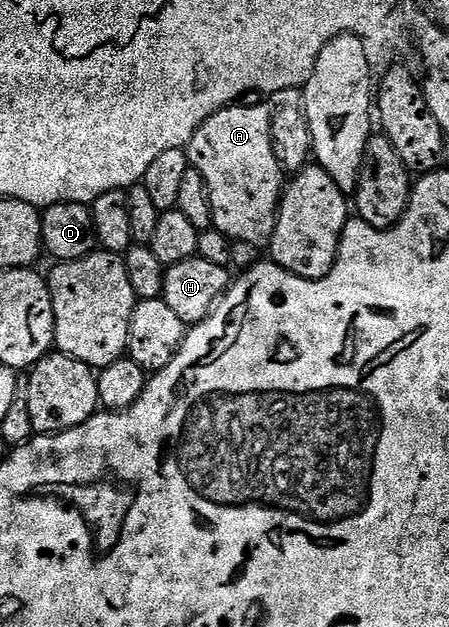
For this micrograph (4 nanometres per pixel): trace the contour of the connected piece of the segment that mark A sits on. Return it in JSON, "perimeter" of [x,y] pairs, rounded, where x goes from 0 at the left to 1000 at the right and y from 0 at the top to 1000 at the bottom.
{"perimeter":[[[597,167],[503,169],[470,185],[434,211],[416,234],[421,262],[457,289],[474,340],[474,365],[497,370],[519,386],[597,388],[617,362],[617,337],[626,333],[630,273],[608,234],[608,177]]]}

